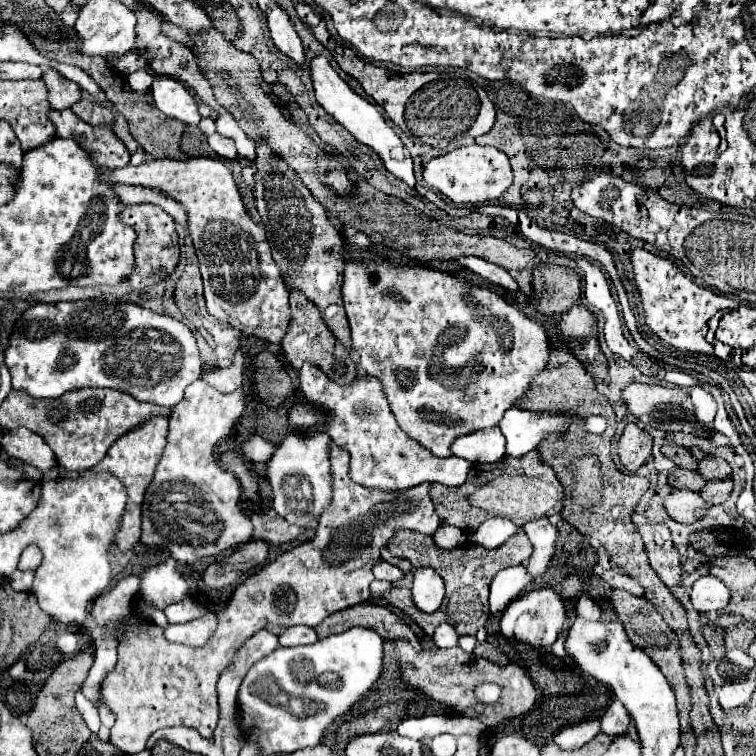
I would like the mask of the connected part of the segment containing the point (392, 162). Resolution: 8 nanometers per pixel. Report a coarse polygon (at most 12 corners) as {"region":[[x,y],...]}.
{"region":[[310,59],[318,103],[384,167],[414,187],[410,151],[380,111]]}

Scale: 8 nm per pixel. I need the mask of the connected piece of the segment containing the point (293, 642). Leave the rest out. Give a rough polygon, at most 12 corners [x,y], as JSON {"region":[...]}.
{"region":[[306,625],[288,627],[280,637],[282,647],[310,645],[316,631]]}

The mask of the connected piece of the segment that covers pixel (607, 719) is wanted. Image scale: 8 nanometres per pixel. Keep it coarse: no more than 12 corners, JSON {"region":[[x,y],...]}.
{"region":[[614,701],[602,717],[602,731],[622,735],[630,713]]}

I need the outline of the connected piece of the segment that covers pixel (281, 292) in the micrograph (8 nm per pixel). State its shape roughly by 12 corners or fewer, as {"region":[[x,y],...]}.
{"region":[[154,159],[100,179],[180,201],[208,311],[282,341],[290,293],[222,161]]}

